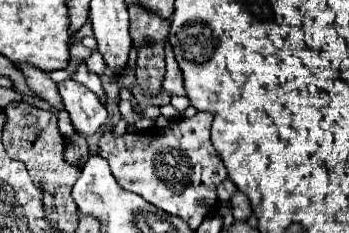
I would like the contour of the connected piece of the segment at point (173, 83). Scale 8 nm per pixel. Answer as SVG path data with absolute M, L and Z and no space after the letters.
M166 43L166 75L164 75L162 87L170 95L186 95L186 91L184 91L184 79L182 79L182 73L180 73L178 63L174 59L174 53L172 53L170 43Z

